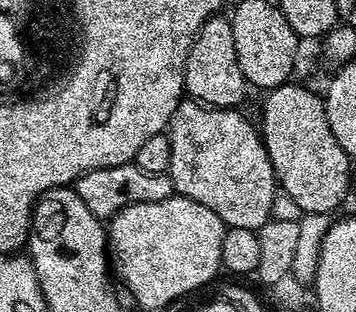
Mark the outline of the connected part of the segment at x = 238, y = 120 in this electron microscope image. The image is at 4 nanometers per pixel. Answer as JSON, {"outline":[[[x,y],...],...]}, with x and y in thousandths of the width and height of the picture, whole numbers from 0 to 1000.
{"outline":[[[511,321],[489,346],[489,372],[472,388],[469,433],[478,449],[478,538],[483,606],[503,631],[531,635],[590,667],[601,692],[629,708],[632,728],[691,731],[725,740],[764,696],[761,660],[781,619],[770,538],[758,500],[730,452],[730,420],[663,346],[587,346],[570,327]]]}

